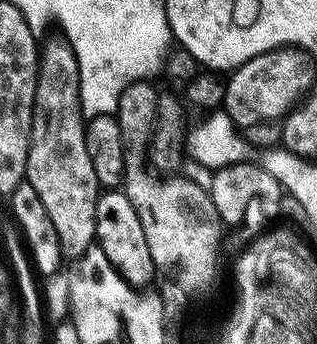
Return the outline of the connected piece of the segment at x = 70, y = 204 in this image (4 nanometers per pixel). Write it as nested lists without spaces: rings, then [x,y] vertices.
[[[70,49],[64,51],[44,51],[38,55],[36,68],[36,96],[32,110],[32,132],[28,146],[28,160],[23,174],[27,183],[38,193],[42,205],[46,205],[46,213],[54,225],[54,233],[58,233],[58,245],[61,256],[79,257],[86,249],[93,246],[96,237],[96,203],[100,200],[102,188],[94,173],[94,165],[90,153],[86,153],[86,137],[84,128],[86,116],[80,108],[80,74],[75,53]]]

